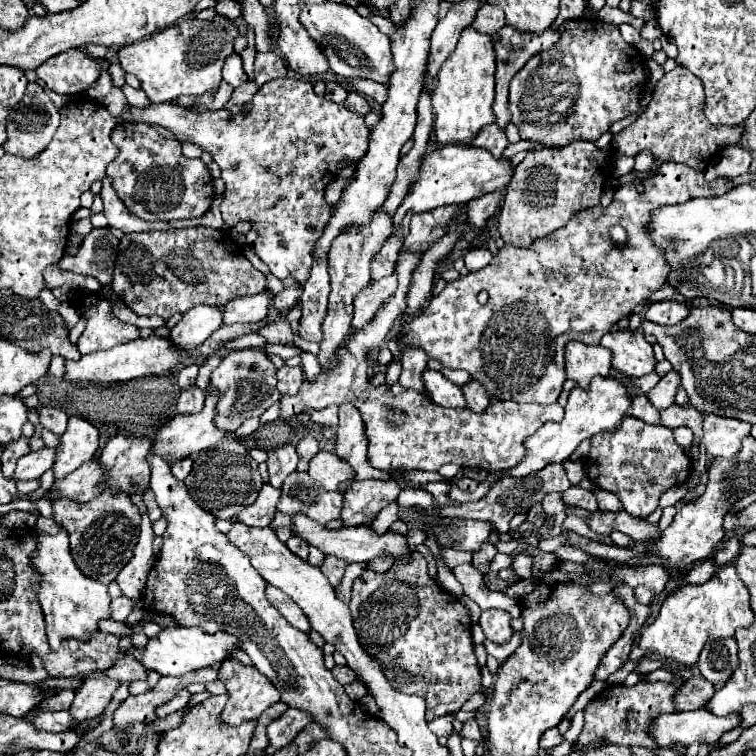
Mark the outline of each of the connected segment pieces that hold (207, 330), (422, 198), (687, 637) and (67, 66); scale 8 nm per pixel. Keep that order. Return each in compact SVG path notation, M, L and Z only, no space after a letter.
M193 306L183 314L183 318L171 328L169 342L181 350L197 350L223 322L223 308L213 306Z
M443 146L431 154L425 154L421 160L421 174L417 178L417 186L409 192L409 198L401 204L401 210L395 214L395 222L401 222L407 210L413 212L425 212L439 206L451 206L451 204L465 204L473 198L479 198L481 194L503 190L509 186L513 178L515 166L509 158L495 158L489 150L475 148L475 146Z
M721 566L705 584L683 586L669 594L661 604L659 616L639 634L639 648L657 658L673 660L681 666L693 666L703 646L717 638L731 638L737 628L749 628L755 622L749 606L749 590L735 574L735 566Z
M71 48L65 50L65 54L57 54L57 58L49 58L49 62L35 72L53 92L73 96L87 92L101 76L101 70L103 66L99 58L91 58L83 48Z

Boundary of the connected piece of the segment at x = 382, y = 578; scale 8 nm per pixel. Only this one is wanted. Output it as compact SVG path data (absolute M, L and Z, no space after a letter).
M411 552L409 554L409 562L397 560L395 566L397 566L395 570L387 570L387 572L363 570L363 574L355 580L355 584L353 584L353 596L351 596L351 602L349 602L349 608L351 608L351 614L353 614L353 626L357 630L357 636L361 638L361 646L365 646L365 650L369 650L369 654L373 654L381 662L381 666L385 670L385 676L389 678L389 682L393 682L393 686L397 686L397 690L401 690L405 694L419 694L421 698L425 698L425 702L427 702L425 718L427 718L427 722L431 722L431 720L435 720L439 716L457 712L469 700L471 694L475 694L479 690L485 690L483 684L481 684L481 672L479 672L479 666L477 666L477 660L475 660L475 654L473 654L471 618L469 618L469 612L465 610L465 606L459 602L459 598L455 598L449 592L443 592L443 588L439 588L439 584L429 576L427 562L425 562L425 558L419 552Z

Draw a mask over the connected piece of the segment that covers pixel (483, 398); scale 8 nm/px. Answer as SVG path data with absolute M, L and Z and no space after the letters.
M469 380L467 384L461 386L461 390L463 390L463 396L467 400L467 406L473 412L481 412L489 406L489 392L477 380Z

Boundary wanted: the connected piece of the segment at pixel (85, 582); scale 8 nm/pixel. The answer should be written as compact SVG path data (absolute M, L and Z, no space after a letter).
M61 532L57 536L39 534L37 544L39 546L37 546L37 554L33 554L33 566L37 566L37 570L41 570L43 574L39 604L45 614L47 638L49 638L51 650L59 650L61 642L69 638L83 640L83 642L89 640L91 634L99 630L99 622L111 616L111 610L109 610L111 598L107 594L107 586L83 576L81 570L75 566L69 554L67 532Z

